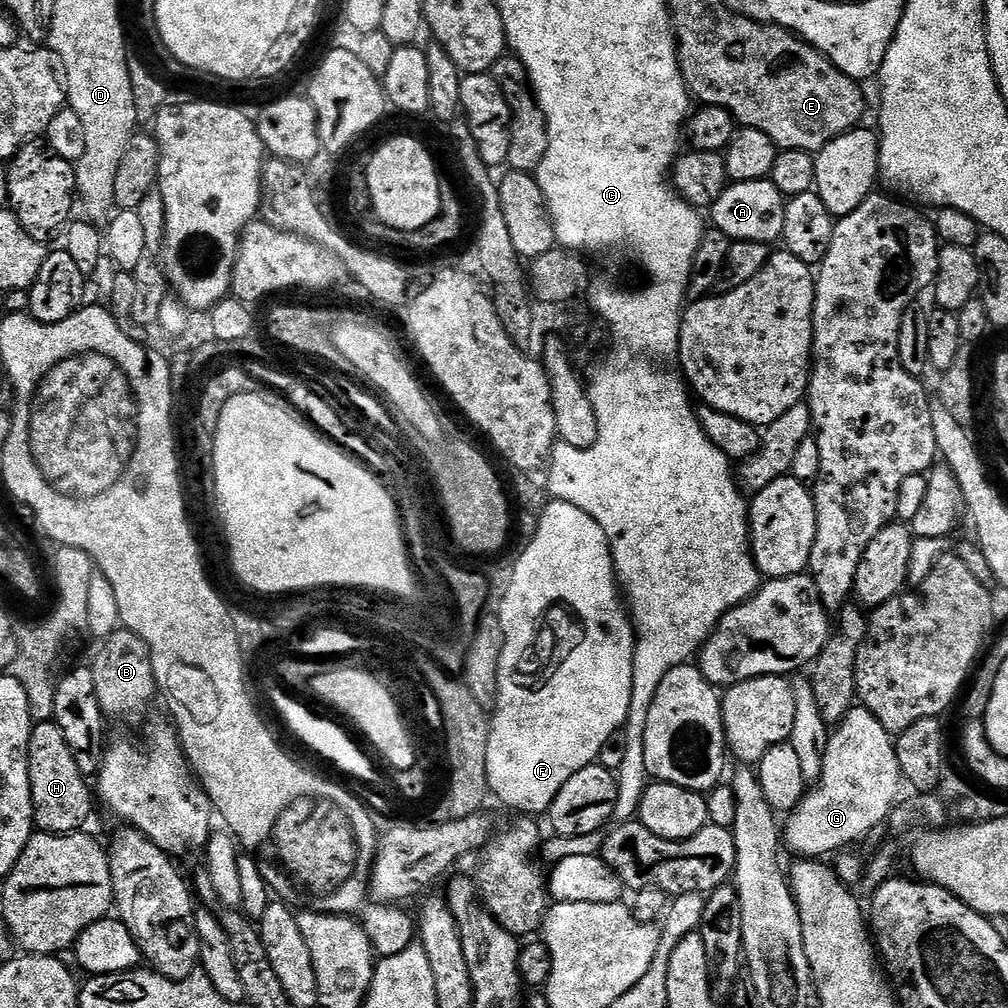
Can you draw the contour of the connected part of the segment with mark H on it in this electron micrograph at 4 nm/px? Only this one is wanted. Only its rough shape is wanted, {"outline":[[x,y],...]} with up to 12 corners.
{"outline":[[37,723],[28,743],[35,827],[81,831],[94,792],[62,730]]}

